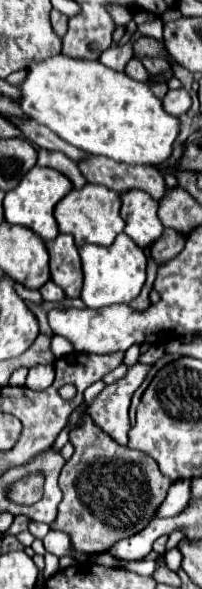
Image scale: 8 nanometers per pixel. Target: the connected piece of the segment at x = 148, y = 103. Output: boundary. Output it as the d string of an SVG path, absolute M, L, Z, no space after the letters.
M66 55L48 57L28 67L28 77L20 85L20 107L34 121L52 129L66 143L82 149L88 155L104 155L128 165L160 165L172 155L172 145L180 133L180 119L164 111L162 101L152 93L152 87L130 79L126 73L104 67L100 61L70 59Z

